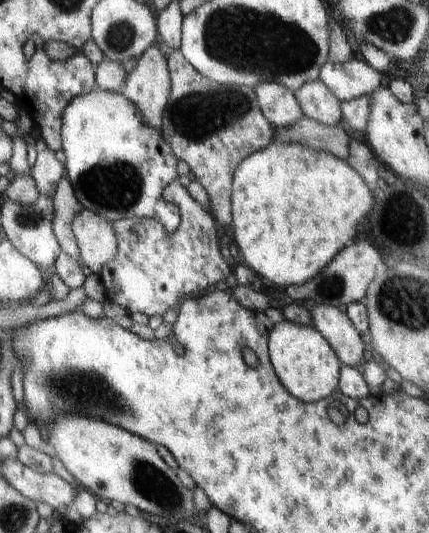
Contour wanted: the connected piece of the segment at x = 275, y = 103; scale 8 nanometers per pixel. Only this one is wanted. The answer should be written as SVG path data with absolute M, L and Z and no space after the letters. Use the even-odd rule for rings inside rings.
M262 81L252 90L262 116L273 128L290 126L302 117L293 92L280 83Z

